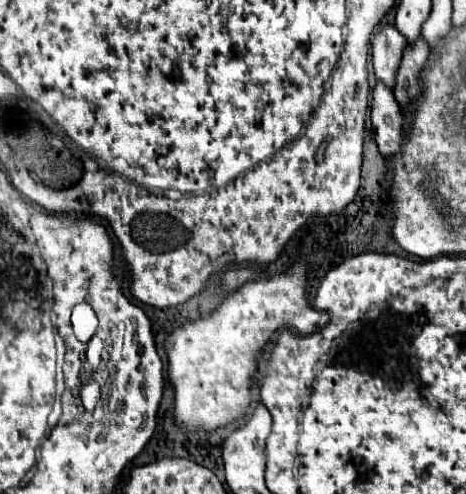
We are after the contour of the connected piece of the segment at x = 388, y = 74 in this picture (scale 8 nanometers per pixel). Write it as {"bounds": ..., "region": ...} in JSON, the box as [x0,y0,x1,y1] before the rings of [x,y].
{"bounds":[373,26,405,88],"region":[[[383,26],[373,38],[373,68],[379,82],[387,88],[395,88],[395,70],[399,68],[399,58],[403,58],[405,50],[403,34],[393,26]]]}

